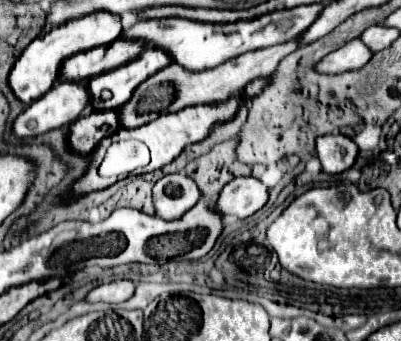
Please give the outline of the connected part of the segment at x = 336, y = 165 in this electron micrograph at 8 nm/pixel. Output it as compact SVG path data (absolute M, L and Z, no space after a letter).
M330 134L316 138L316 154L322 162L324 172L340 174L354 164L358 156L358 146L352 138L344 134Z

